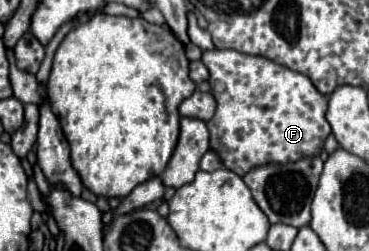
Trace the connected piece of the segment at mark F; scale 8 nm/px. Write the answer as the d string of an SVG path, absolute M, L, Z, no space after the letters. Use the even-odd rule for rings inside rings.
M205 50L201 62L211 74L209 84L217 102L217 112L213 120L207 122L211 134L211 148L219 152L223 164L229 170L243 176L251 168L267 162L285 164L309 156L319 156L325 138L331 134L331 126L325 120L327 96L323 96L307 76L283 68L281 64L275 64L273 60L267 60L263 56L249 56L237 50Z

